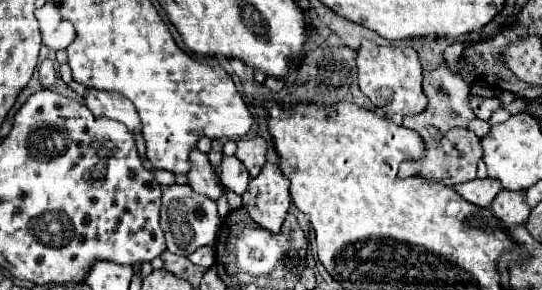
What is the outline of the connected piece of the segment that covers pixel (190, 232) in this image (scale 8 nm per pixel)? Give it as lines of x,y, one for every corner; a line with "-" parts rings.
162,186
162,228
166,232
168,252
190,256
196,248
214,244
220,228
220,218
216,210
216,202
208,196
194,192
190,186

